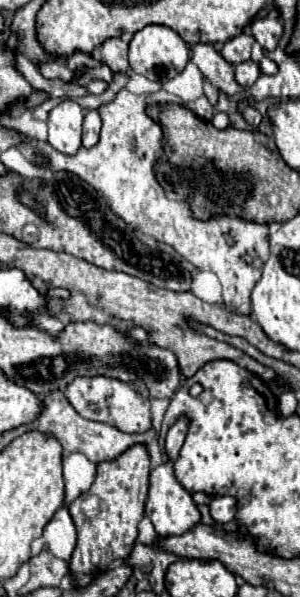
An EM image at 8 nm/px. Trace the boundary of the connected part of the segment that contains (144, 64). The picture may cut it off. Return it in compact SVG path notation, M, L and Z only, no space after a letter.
M145 26L143 30L139 30L133 40L129 42L129 64L133 68L133 72L143 74L145 78L153 80L153 82L169 82L171 78L175 78L177 74L183 72L183 68L189 62L189 46L171 30L165 26Z

